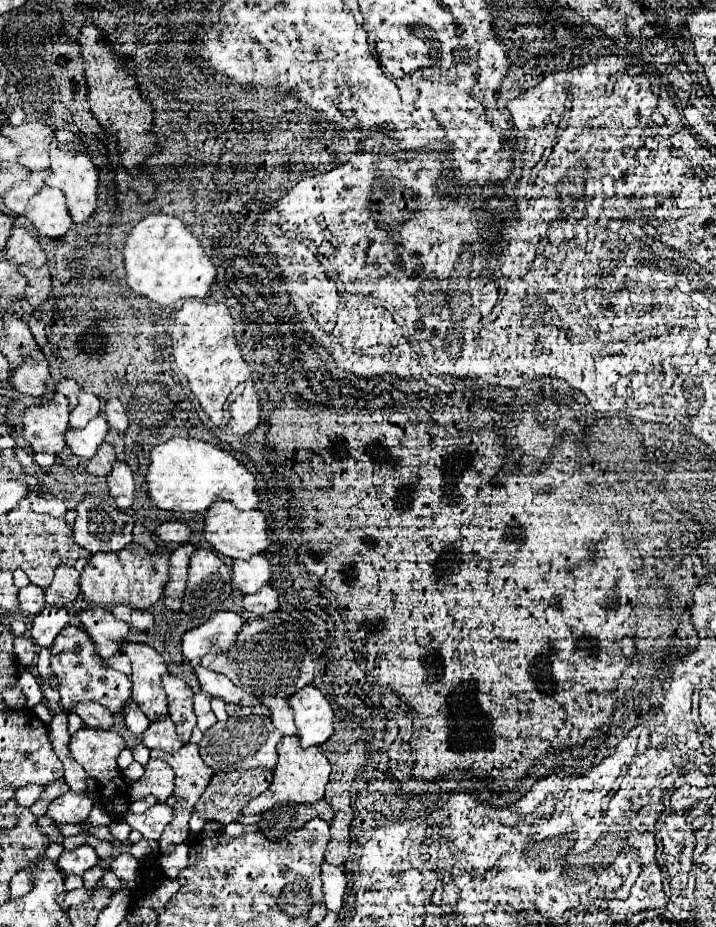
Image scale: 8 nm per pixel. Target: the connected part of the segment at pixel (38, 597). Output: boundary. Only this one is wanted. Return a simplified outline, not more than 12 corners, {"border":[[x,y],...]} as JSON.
{"border":[[37,585],[19,589],[19,609],[37,615],[45,607],[45,593]]}

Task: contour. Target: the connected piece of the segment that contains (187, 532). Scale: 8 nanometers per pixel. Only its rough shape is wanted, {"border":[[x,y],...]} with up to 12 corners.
{"border":[[161,523],[155,535],[161,543],[185,543],[191,529],[185,523]]}

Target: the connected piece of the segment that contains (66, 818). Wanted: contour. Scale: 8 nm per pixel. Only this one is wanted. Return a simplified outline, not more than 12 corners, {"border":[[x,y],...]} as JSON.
{"border":[[67,791],[49,805],[57,823],[87,821],[93,803],[87,795]]}

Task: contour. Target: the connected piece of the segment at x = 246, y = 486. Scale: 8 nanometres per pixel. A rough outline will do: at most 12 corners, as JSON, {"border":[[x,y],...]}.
{"border":[[197,439],[155,445],[145,471],[159,509],[215,501],[257,509],[255,477]]}

